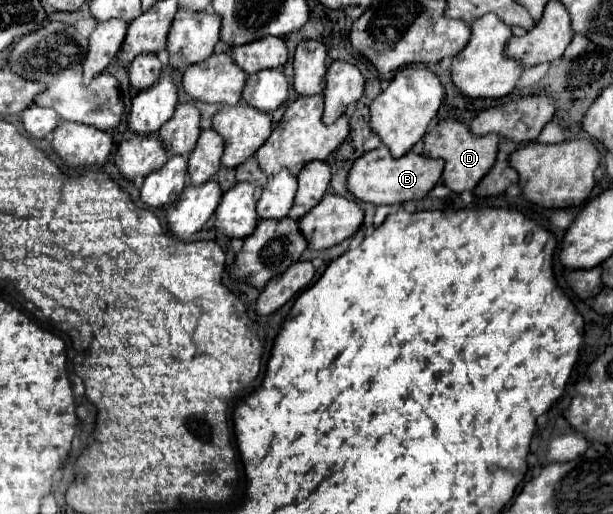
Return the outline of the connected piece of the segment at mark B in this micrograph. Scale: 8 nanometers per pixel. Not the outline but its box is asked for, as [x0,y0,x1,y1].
[349,146,443,204]

